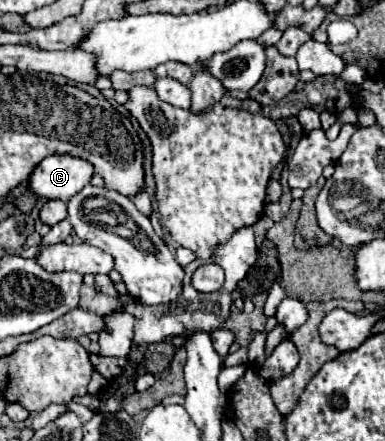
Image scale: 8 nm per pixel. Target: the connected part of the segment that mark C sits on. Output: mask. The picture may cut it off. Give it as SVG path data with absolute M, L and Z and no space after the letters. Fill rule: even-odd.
M51 155L35 167L29 185L37 197L69 201L91 181L91 177L93 165L89 161L71 155Z

